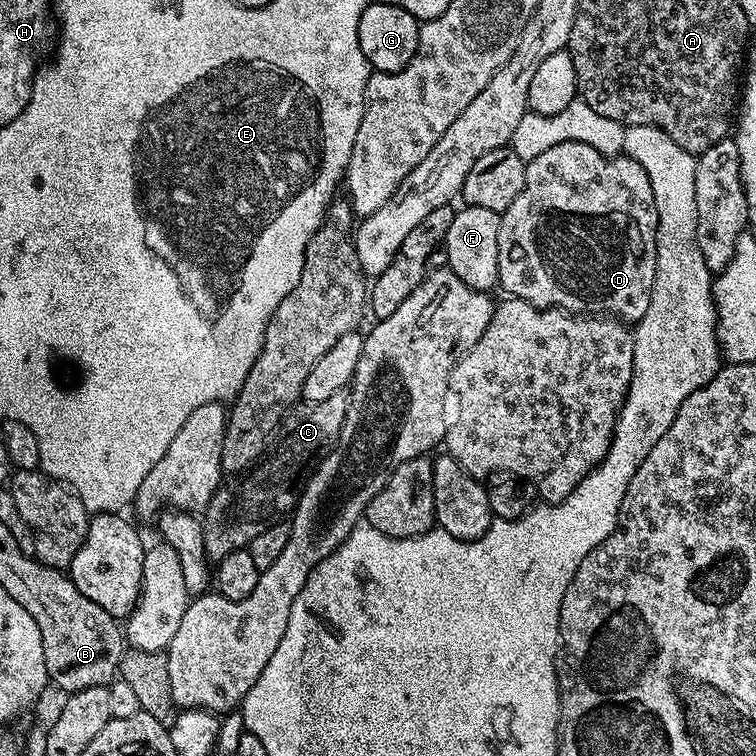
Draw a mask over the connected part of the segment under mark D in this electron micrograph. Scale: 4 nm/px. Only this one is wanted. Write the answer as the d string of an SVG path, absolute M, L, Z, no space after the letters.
M564 141L527 161L524 169L524 189L510 202L508 209L500 213L498 230L498 274L499 287L505 288L508 296L530 302L535 308L562 308L573 314L607 314L625 322L638 322L650 306L650 298L656 281L656 231L658 210L654 202L654 190L646 170L637 160L627 154L604 155L582 141Z

